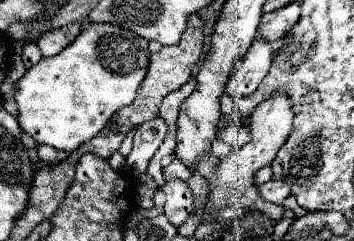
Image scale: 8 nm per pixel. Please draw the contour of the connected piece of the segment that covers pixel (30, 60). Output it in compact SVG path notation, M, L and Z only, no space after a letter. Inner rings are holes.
M28 43L28 45L24 47L24 53L22 53L22 61L24 61L26 69L34 67L40 59L42 59L42 55L40 55L40 51L38 51L36 43Z

